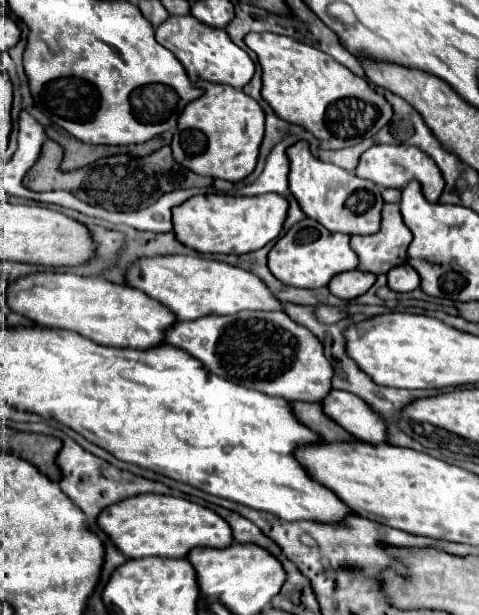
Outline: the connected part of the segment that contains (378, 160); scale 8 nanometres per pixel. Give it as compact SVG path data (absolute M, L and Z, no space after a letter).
M372 145L368 151L362 153L360 163L356 167L356 175L360 175L360 179L368 179L380 187L394 187L394 189L400 189L408 181L416 179L422 185L424 197L432 203L438 201L438 197L444 189L444 179L442 179L438 165L426 153L422 153L418 147L410 147L410 145Z

